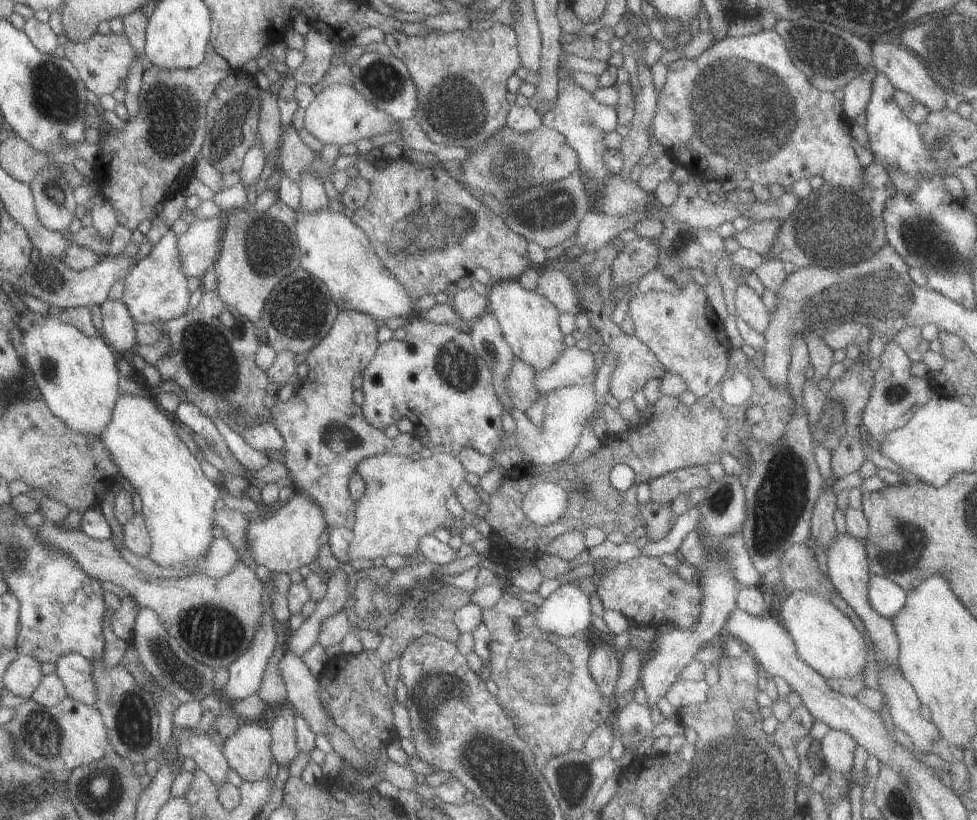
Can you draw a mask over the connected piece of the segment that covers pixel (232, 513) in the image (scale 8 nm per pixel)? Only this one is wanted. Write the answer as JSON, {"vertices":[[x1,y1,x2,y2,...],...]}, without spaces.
{"vertices":[[225,506,225,508,219,508,219,510,215,508,215,512,213,512,211,518,213,518,213,524,217,528,221,528,223,538,227,538,235,546,235,550,241,556,239,560,243,560,247,566,255,568,255,564,247,556,247,548,245,548,245,528,249,524,247,516,243,512,239,512,239,510,231,510,231,508]]}

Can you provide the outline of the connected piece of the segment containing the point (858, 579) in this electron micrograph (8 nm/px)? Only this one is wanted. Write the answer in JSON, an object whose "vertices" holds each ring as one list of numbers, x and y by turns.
{"vertices":[[837,532,831,540,831,544,825,548,825,566,827,566,827,576,829,576,835,592,847,602,847,606,859,616,861,624,865,626,865,632,873,642,875,660,879,662,879,666,895,666,897,656,899,656,899,642,893,632,893,624,889,618,881,618,867,602,867,582,869,582,871,574,869,574,865,544,847,532,845,534]]}

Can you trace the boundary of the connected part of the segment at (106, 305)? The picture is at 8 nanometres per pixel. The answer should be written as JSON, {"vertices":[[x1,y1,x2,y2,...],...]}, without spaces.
{"vertices":[[105,300,101,306,101,330,99,336,113,348,117,356,129,356,133,354,135,340,135,322,127,312,127,306,117,300]]}

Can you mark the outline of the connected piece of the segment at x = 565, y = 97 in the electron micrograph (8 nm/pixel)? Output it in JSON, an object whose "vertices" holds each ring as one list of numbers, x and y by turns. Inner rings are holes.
{"vertices":[[559,72,559,90,557,98,553,102,553,108,541,114,541,126,553,132,559,132,565,136,565,144,575,150,577,160,579,160,579,172,585,178,585,190,589,194,597,192,601,184,611,176,609,170,603,166,603,154,605,154,605,144,603,136,617,126,617,108,615,106,603,106,593,100,591,92,579,88,577,84,571,84,567,80,567,72]]}

